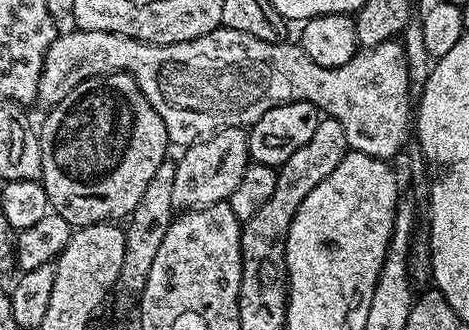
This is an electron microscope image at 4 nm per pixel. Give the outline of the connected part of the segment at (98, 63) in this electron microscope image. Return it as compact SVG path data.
M224 26L211 30L194 40L175 42L174 44L144 44L123 34L111 34L103 30L62 31L45 55L44 68L41 71L36 103L52 106L63 102L79 82L90 80L96 76L105 76L108 72L126 72L133 76L143 90L147 102L155 106L159 118L163 118L163 126L167 126L170 145L188 146L214 136L224 128L245 128L267 110L287 102L306 100L311 102L328 119L337 120L347 134L350 149L363 154L371 154L371 158L392 161L397 151L406 147L411 136L411 93L409 90L409 67L405 57L405 45L397 40L388 40L372 50L358 51L343 66L328 68L319 66L319 62L311 62L301 49L300 43L282 42L272 44L263 42L251 34L243 34L239 30L231 30Z

